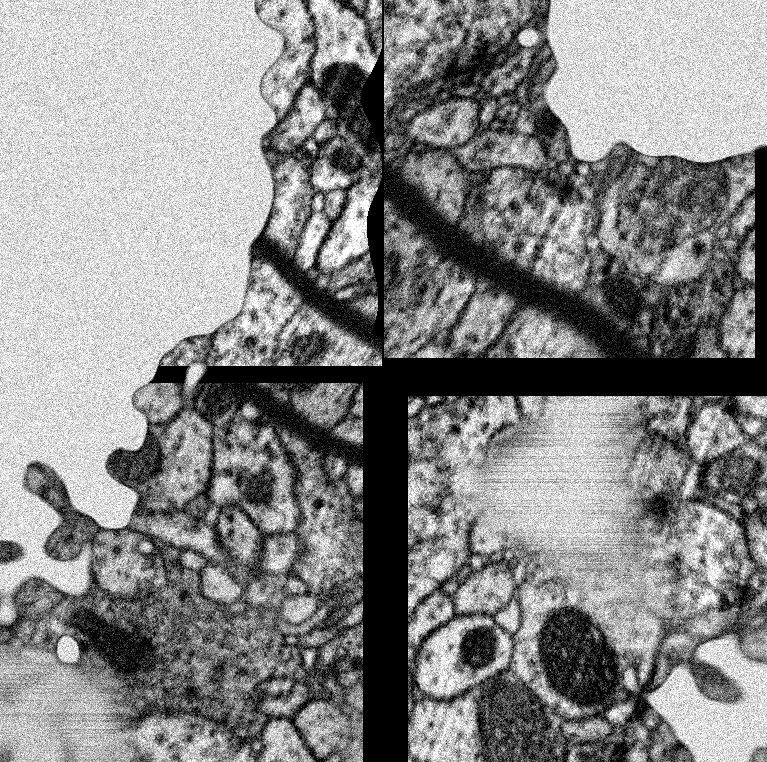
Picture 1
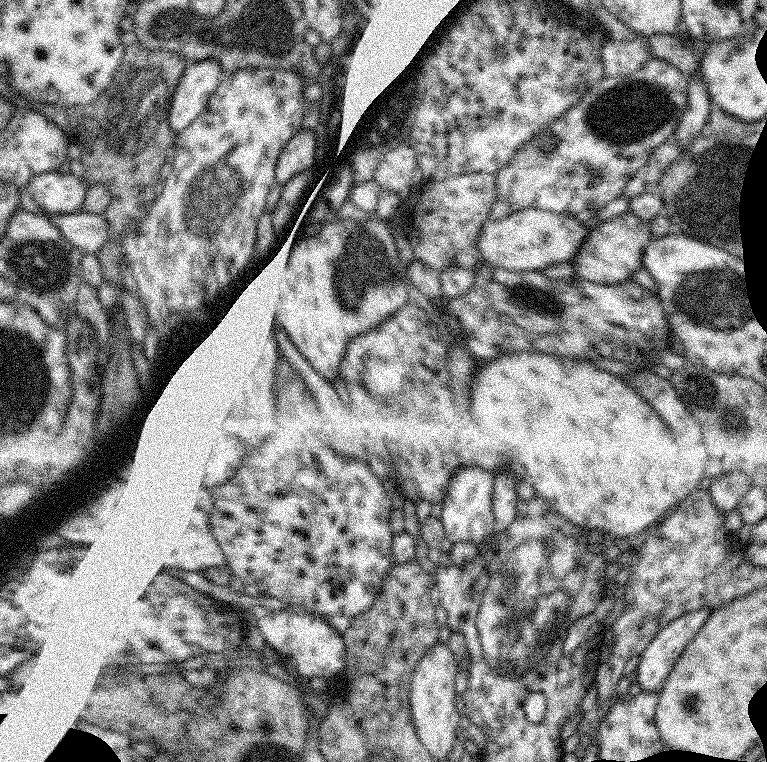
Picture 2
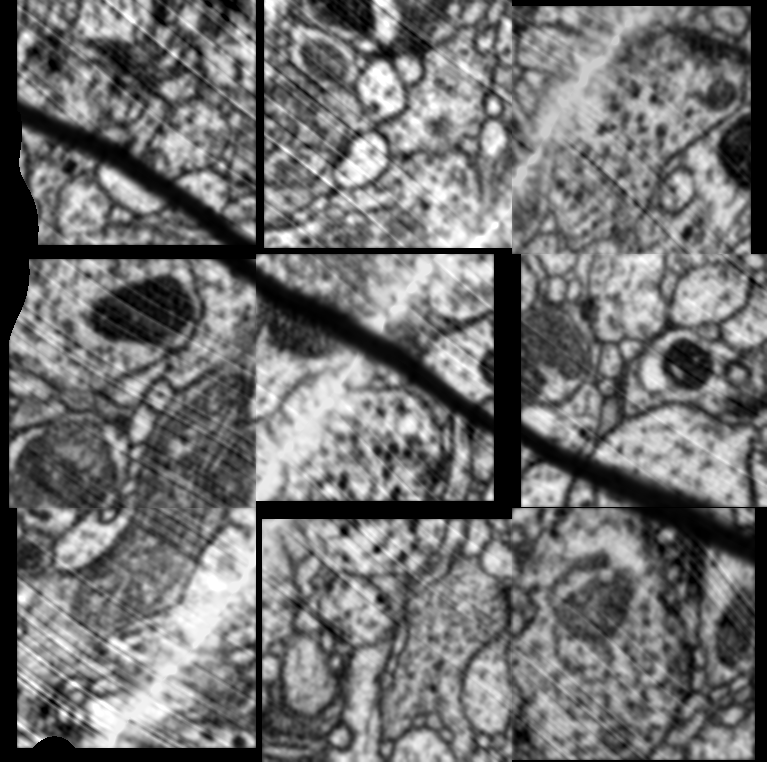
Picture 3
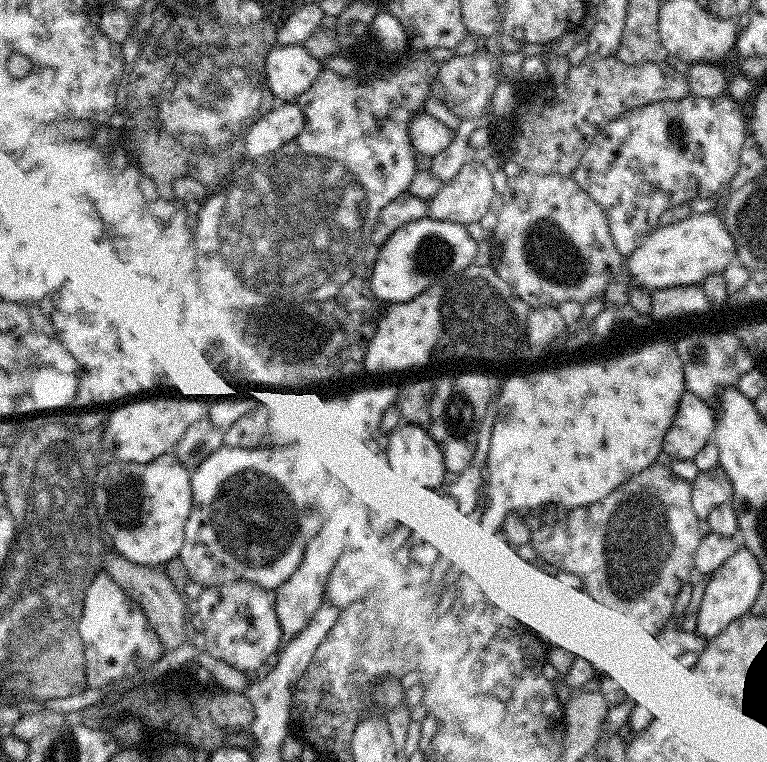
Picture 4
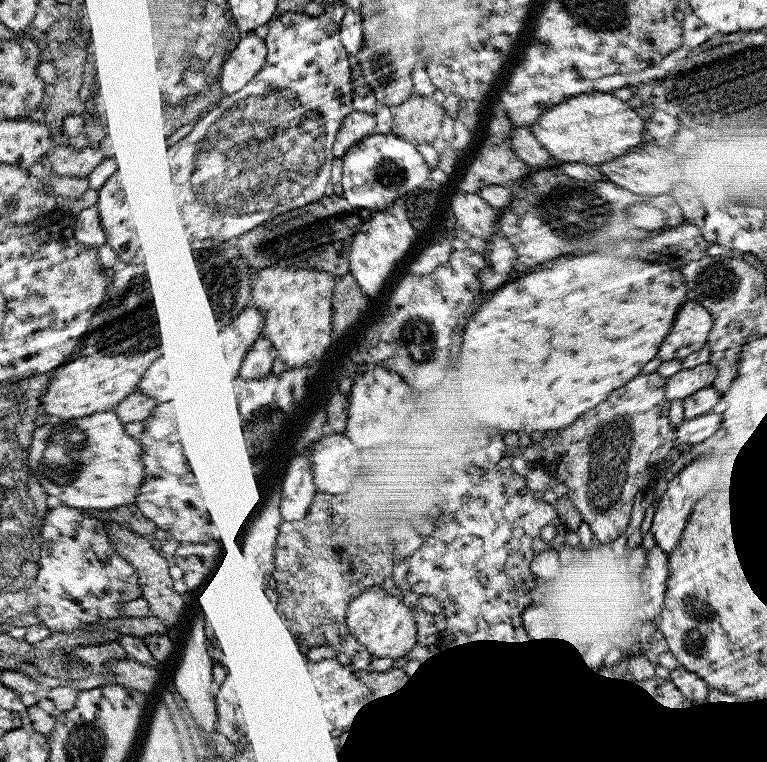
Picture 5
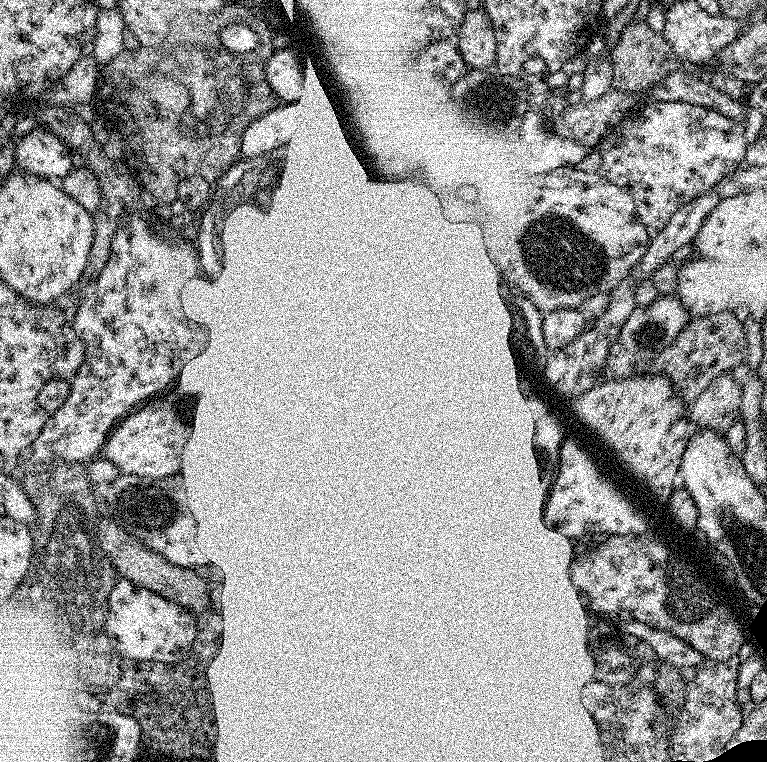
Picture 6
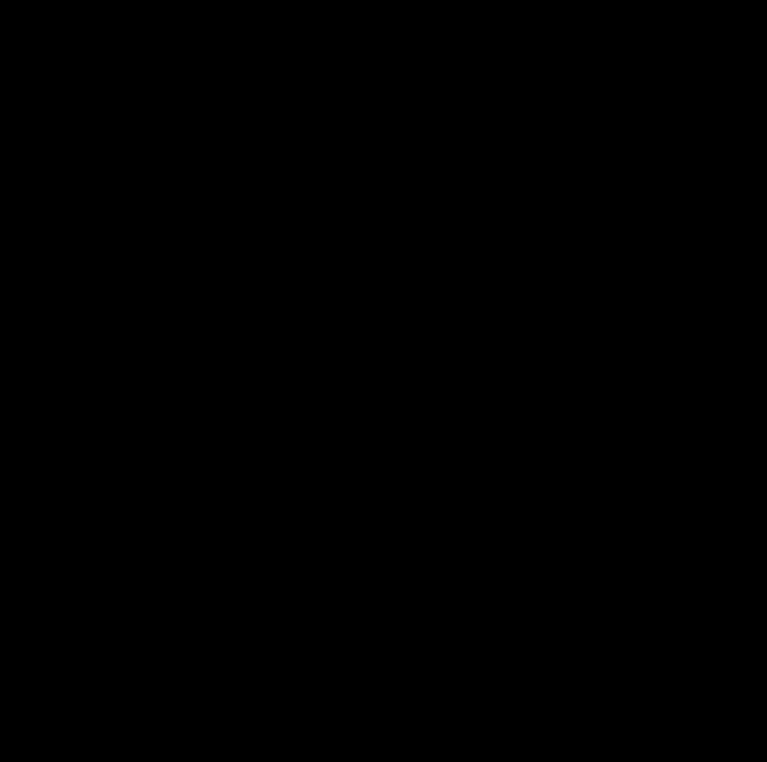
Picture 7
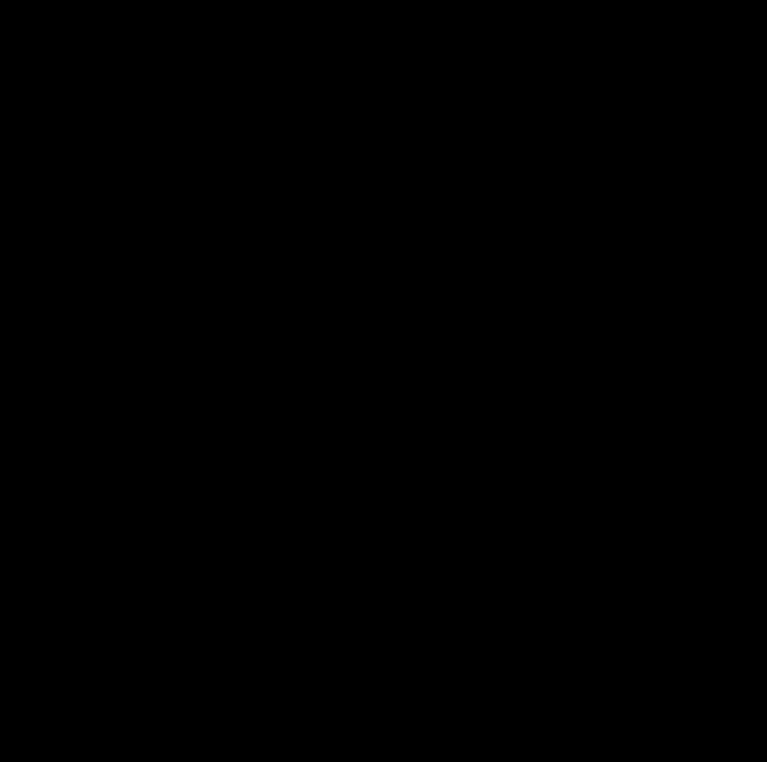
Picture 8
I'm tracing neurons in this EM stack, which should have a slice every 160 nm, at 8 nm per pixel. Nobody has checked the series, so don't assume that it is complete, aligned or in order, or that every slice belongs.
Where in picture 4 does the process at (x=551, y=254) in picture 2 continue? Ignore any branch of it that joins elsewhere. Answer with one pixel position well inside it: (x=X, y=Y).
(x=689, y=252)

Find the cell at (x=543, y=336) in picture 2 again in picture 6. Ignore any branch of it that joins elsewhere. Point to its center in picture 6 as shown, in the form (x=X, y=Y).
(x=647, y=332)

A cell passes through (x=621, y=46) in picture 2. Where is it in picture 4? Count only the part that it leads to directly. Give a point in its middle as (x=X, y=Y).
(x=705, y=81)

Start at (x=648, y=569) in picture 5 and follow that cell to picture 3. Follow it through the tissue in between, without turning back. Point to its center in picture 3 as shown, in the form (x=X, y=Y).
(x=721, y=755)

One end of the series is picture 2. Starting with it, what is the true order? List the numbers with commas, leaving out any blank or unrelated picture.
2, 3, 5, 4, 6, 1

